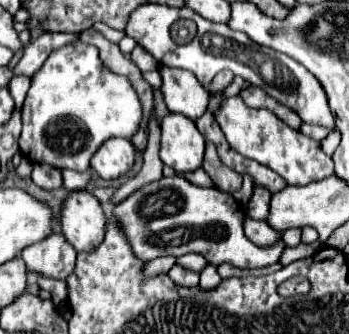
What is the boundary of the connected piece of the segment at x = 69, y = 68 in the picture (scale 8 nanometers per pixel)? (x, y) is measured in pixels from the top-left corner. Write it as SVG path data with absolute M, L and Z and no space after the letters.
M82 41L64 45L54 51L42 69L32 77L32 87L28 89L24 107L22 107L22 135L20 135L20 151L32 163L46 163L58 169L72 171L88 171L92 155L100 149L100 145L112 137L132 139L142 125L142 103L138 99L136 89L130 79L118 73L112 73L100 59L96 47L86 45Z

